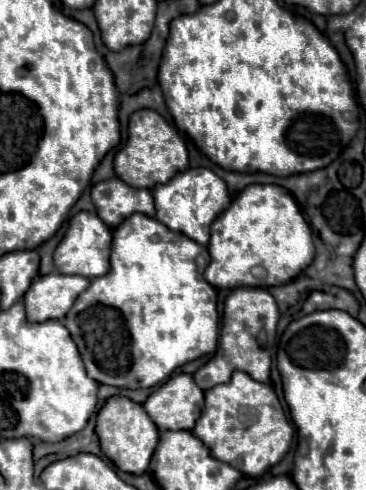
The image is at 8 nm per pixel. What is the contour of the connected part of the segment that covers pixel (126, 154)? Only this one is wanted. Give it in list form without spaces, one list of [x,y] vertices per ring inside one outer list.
[[[140,109],[130,115],[128,141],[116,153],[114,169],[116,169],[116,175],[124,183],[130,183],[130,187],[152,189],[154,185],[166,183],[176,173],[188,169],[188,151],[186,151],[184,141],[178,135],[178,131],[160,113],[156,113],[152,109]]]

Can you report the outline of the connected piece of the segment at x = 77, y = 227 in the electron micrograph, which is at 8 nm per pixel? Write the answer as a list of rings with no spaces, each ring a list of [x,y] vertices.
[[[80,211],[70,219],[66,235],[54,251],[54,265],[58,271],[66,271],[66,275],[86,275],[88,279],[100,277],[110,269],[110,241],[112,229],[102,223],[96,213]]]

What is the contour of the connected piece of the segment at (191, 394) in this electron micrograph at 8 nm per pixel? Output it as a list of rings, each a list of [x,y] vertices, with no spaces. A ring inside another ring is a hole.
[[[188,373],[172,375],[144,403],[146,413],[160,431],[192,429],[202,407],[204,391]]]

